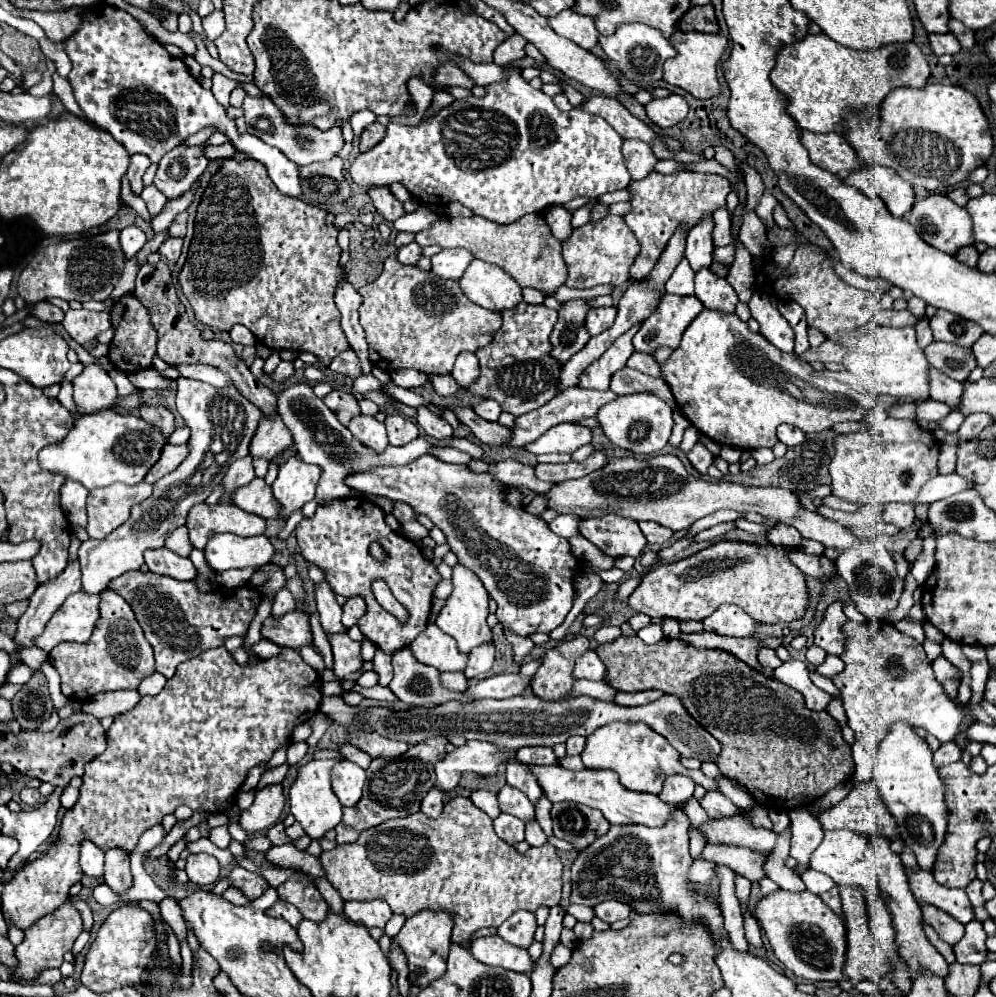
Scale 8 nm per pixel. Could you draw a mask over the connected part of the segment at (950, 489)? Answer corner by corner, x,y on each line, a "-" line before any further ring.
957,473
937,475
937,477
933,477
933,479
921,489
921,493
919,493
917,499
913,501
913,505
915,505
915,503
927,503
927,505
931,505
931,503
937,501
937,499
951,497
951,495
955,495
955,493
959,493
959,491
969,489
969,487
973,487
973,483
971,483
971,481
965,481
965,479
963,479
961,475
957,475

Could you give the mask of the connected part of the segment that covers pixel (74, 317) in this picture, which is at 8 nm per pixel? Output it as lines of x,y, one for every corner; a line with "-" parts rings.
69,309
61,325
79,345
87,345
99,333
111,327
111,315
107,311
97,313
97,311
87,311
87,309
77,309
77,311

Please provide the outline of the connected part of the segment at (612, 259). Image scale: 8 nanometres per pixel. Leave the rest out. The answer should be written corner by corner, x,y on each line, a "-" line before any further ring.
607,215
599,221
585,223
583,227
573,229
571,237
563,241
561,255
567,265
567,287
575,289
589,289
601,283
609,285
621,285
629,281
629,269
635,263
635,257
641,249
639,239
635,233
625,225
623,217

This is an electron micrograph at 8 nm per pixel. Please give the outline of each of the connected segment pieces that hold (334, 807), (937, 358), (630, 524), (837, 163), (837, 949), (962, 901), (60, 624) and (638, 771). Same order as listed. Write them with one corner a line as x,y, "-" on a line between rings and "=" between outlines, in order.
345,757
311,761
311,763
299,767
299,775
289,789
291,813
303,825
305,833
311,839
321,839
329,829
333,829
341,821
341,803
337,801
337,795
331,789
331,769
341,761
345,761
=
933,341
929,347
925,347
925,355
927,355
927,361
935,369
939,369
947,377
951,377
955,381
961,381
961,383
977,367
973,351
965,349
965,347
959,347
959,345
953,345
953,343
=
617,515
603,519
583,519
579,531
585,539
611,557
639,557
647,545
639,523
633,519
621,519
=
801,131
801,143
809,151
811,161
829,173
845,175
861,165
859,157
855,157
855,151
847,145
841,133
831,131
817,135
811,131
=
777,889
763,895
753,911
753,917
765,931
775,957
791,969
797,977
809,981
841,981
845,961
845,925
843,919
833,913
815,893
811,891
785,891
=
931,871
909,873
909,881
911,881
911,889
913,889
913,895
917,901
931,903
937,909
943,909
945,913
949,913
963,925
969,923
971,919
975,919
973,905
967,897
965,889
949,889
949,887
939,885
933,879
=
83,591
73,593
49,619
45,633
37,637
37,647
49,653
57,643
63,641
87,643
99,619
99,603
101,595
=
613,721
599,729
595,729
587,737
587,745
581,753
581,759
585,767
591,769
611,769
619,775
621,785
633,791
645,791
645,793
659,793
663,779
669,773
681,773
683,767
679,765
679,753
669,745
665,737
661,737
657,731
653,731
649,725
637,723
623,723

